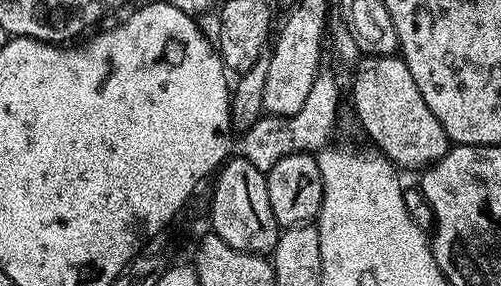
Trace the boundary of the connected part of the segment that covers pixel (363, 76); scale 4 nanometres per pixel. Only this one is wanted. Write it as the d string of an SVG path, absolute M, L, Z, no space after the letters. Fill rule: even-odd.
M393 54L366 56L358 64L354 74L354 110L363 132L379 146L375 147L382 157L390 159L395 167L415 172L440 161L452 143L444 128L440 128L440 120L432 116L432 108L424 104L408 64Z

